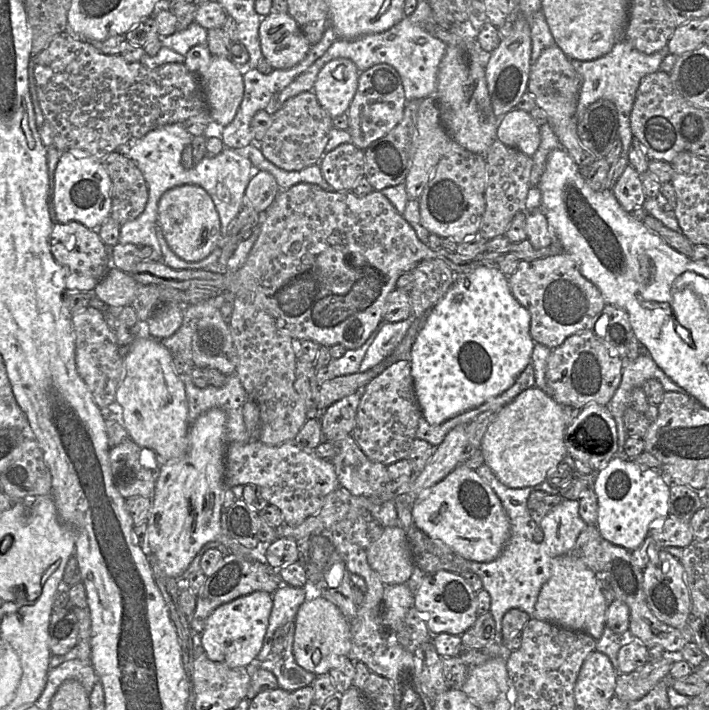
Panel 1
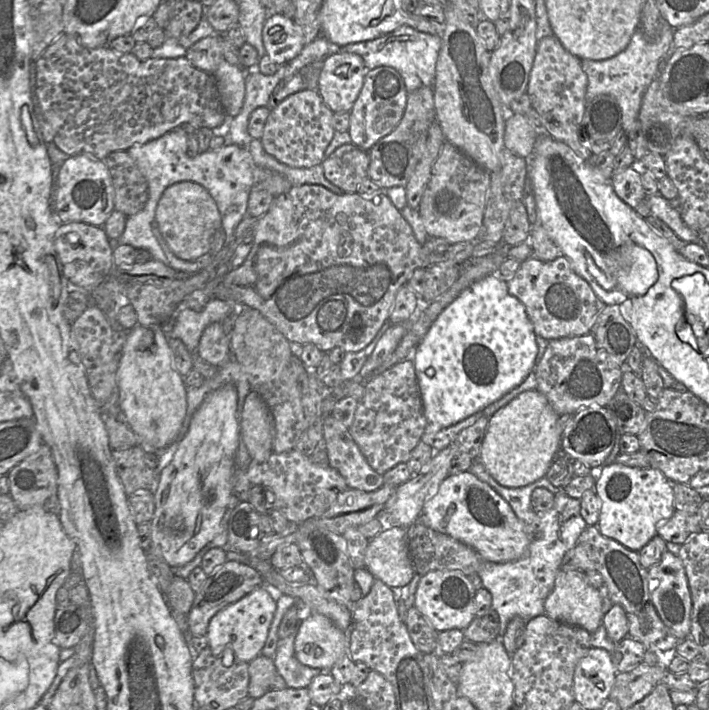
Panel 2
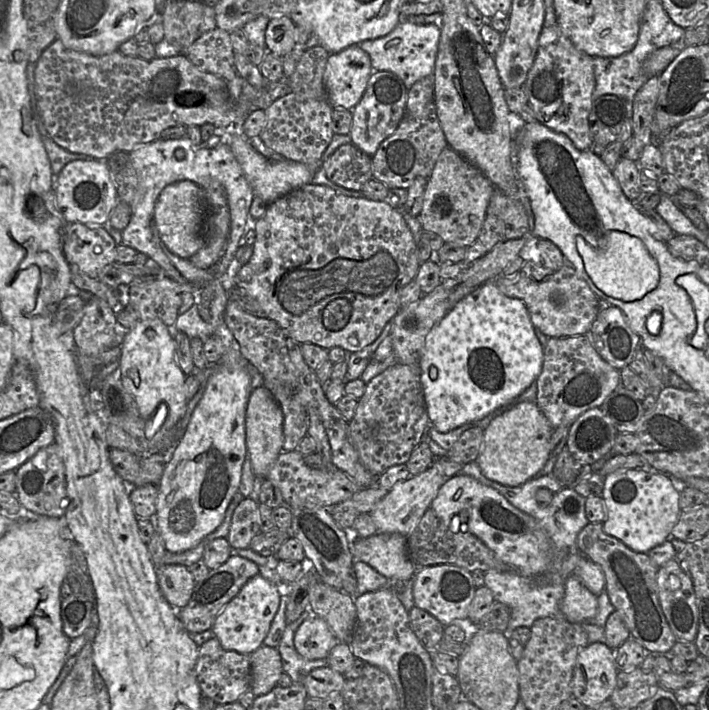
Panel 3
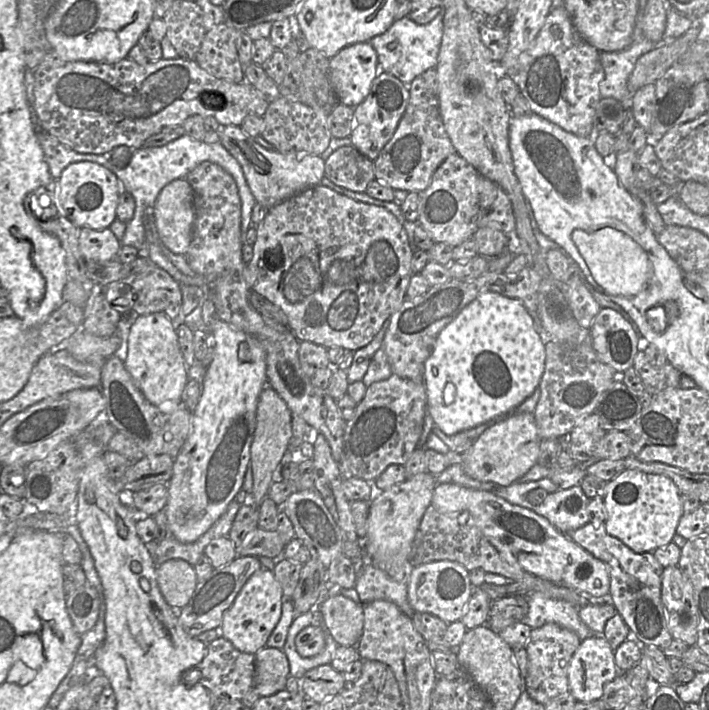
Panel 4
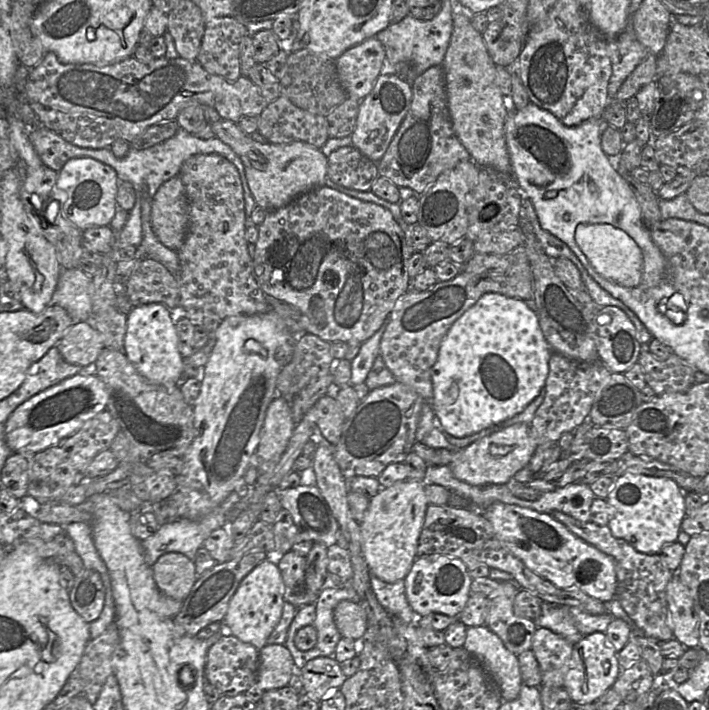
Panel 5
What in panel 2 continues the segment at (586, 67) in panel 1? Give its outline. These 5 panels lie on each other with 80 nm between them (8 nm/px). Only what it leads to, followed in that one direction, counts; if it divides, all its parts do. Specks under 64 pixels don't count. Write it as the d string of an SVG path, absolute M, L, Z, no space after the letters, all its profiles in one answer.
M668 22L663 24L661 36L656 41L648 40L638 29L632 36L629 45L619 54L605 60L581 60L582 68L587 75L585 99L591 101L598 95L613 96L622 113L622 130L627 134L634 128L638 119L642 95L649 84L660 75L659 63L666 58L673 48L674 31Z

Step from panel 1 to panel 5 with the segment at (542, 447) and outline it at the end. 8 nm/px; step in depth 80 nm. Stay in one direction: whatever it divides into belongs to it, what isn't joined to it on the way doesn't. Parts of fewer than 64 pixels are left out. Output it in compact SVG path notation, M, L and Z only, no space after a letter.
M517 423L455 450L448 466L455 478L470 485L503 485L528 465L536 448L530 436L530 425Z

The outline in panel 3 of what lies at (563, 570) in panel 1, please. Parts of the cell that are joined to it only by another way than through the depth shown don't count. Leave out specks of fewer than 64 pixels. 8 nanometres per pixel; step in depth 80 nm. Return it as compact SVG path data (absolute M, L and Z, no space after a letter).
M575 575L564 583L565 593L560 603L563 617L576 624L591 622L598 609L598 597L591 593Z

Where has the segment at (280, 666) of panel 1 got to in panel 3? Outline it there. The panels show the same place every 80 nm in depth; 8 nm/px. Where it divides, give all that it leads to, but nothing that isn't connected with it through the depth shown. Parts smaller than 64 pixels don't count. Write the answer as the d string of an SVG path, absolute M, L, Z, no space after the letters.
M306 611L293 623L288 624L277 647L282 659L283 672L290 676L294 684L303 683L312 670L328 666L328 659L307 660L300 656L295 648L295 634L311 615L313 614L310 611Z

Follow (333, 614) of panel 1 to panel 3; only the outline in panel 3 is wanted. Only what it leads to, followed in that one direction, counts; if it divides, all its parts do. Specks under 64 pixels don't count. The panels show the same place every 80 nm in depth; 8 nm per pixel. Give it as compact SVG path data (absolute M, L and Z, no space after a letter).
M316 615L306 619L294 637L297 652L307 660L328 659L338 643L328 624Z

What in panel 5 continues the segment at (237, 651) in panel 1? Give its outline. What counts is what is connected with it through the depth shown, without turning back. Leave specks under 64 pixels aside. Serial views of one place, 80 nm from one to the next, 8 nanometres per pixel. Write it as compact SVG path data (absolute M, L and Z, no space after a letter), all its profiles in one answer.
M269 559L259 563L239 584L230 600L223 626L242 642L261 650L278 624L284 604L284 583L278 565Z

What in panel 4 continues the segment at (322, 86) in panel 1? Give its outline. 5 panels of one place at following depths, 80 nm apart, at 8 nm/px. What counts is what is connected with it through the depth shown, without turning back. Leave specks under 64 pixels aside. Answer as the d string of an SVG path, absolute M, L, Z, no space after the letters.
M359 42L341 49L329 61L329 80L338 103L355 108L369 94L375 77L380 72L376 50L369 42Z

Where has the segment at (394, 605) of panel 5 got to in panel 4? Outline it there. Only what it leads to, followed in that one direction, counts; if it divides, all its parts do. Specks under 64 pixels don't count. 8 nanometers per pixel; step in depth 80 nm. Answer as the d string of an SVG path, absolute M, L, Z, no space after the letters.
M366 562L363 565L354 588L361 604L386 600L394 603L411 619L416 613L408 601L407 584L395 581L372 562Z

